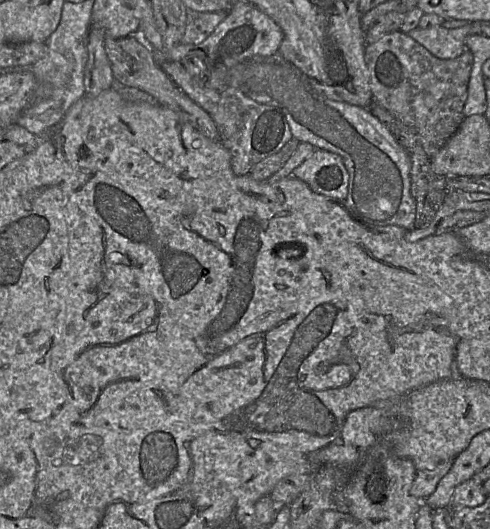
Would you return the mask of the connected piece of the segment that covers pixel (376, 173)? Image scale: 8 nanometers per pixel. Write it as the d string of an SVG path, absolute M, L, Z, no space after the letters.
M279 52L271 56L256 56L230 68L227 87L234 87L261 104L278 108L285 116L293 138L307 142L316 149L341 156L349 173L348 194L344 206L361 221L385 226L397 225L406 230L416 229L416 202L411 195L410 157L390 130L369 109L326 97L294 64Z

